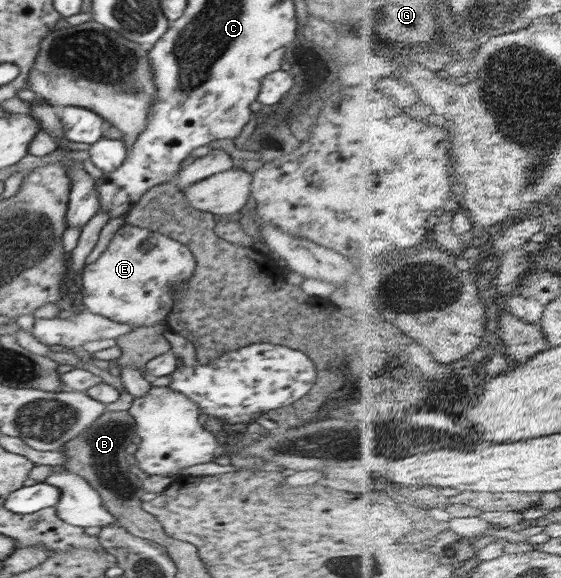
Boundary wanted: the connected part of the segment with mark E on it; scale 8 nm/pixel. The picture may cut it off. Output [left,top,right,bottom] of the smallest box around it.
[82,215,196,328]

